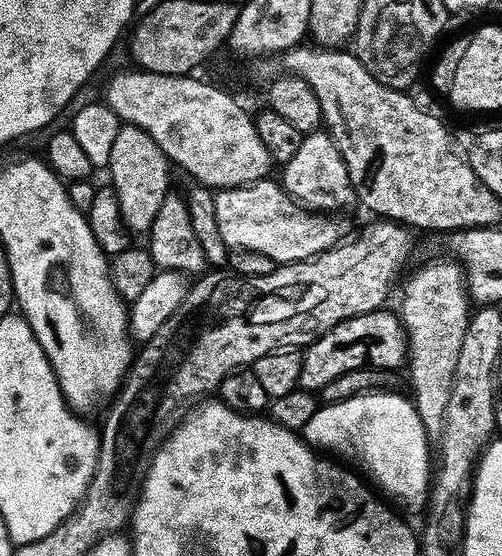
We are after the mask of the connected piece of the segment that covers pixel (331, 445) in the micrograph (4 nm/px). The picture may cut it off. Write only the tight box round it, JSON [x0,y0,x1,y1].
[302,391,434,514]

